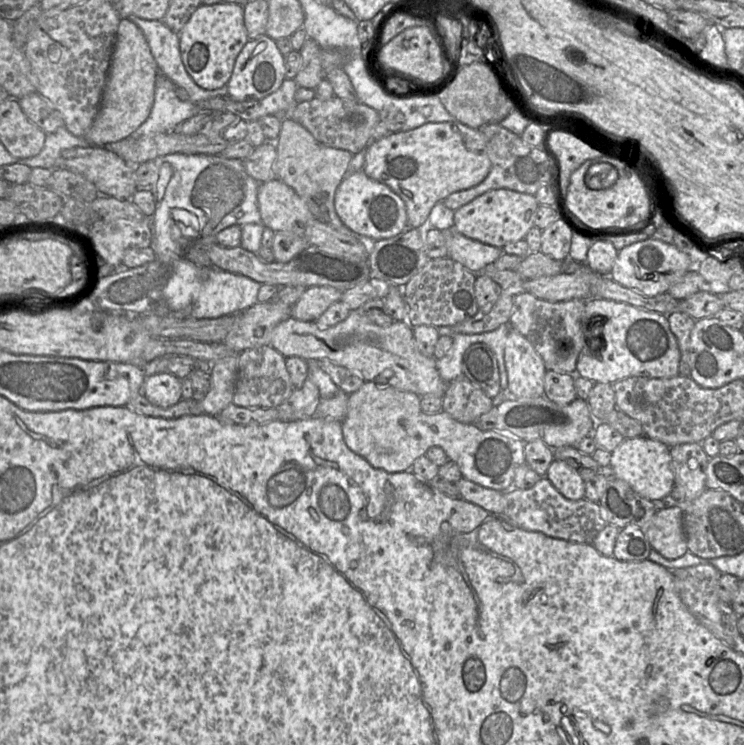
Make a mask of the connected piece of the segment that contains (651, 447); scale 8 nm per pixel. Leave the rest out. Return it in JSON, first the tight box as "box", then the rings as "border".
{"box":[610,435,675,501],"border":[[[645,435],[625,438],[611,452],[610,468],[635,492],[652,501],[670,495],[675,484],[675,476],[671,467],[670,447]]]}

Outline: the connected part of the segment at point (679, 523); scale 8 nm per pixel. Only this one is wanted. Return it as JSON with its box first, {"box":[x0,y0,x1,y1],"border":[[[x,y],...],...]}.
{"box":[641,505,687,559],"border":[[[681,505],[664,508],[641,527],[651,547],[667,559],[676,559],[687,551]]]}

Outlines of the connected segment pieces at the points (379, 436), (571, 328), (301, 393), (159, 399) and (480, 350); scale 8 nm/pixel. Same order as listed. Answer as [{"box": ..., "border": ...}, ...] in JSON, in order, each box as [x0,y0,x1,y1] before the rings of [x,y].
[{"box":[342,381,527,492],"border":[[[365,381],[361,388],[348,398],[347,414],[342,421],[346,445],[374,468],[386,472],[409,471],[418,457],[425,455],[430,447],[439,446],[443,448],[448,458],[458,465],[463,478],[501,492],[513,487],[516,468],[526,462],[524,446],[527,442],[506,433],[481,430],[475,424],[461,423],[443,410],[436,414],[426,414],[420,407],[420,398],[421,396],[413,392]]]},{"box":[509,291,586,374],"border":[[[523,291],[513,298],[513,309],[509,325],[511,329],[517,330],[531,342],[543,359],[546,370],[576,374],[577,359],[584,346],[582,315],[586,300],[572,299],[549,302]]]},{"box":[276,378,320,421],"border":[[[307,378],[303,386],[294,389],[291,395],[276,409],[279,421],[294,421],[316,416],[320,393],[318,387],[310,378]]]},{"box":[142,372,182,408],"border":[[[169,372],[146,376],[142,385],[142,395],[152,404],[169,408],[182,400],[182,380]]]},{"box":[462,343,501,398],"border":[[[484,343],[472,344],[462,359],[462,373],[490,398],[501,391],[500,374],[494,352]]]}]

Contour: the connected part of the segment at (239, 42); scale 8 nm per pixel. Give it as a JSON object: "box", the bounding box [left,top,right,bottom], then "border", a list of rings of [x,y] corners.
{"box":[179,2,249,90],"border":[[[227,2],[201,4],[179,32],[179,38],[182,62],[194,82],[206,90],[221,88],[227,85],[235,60],[249,41],[243,6]]]}

